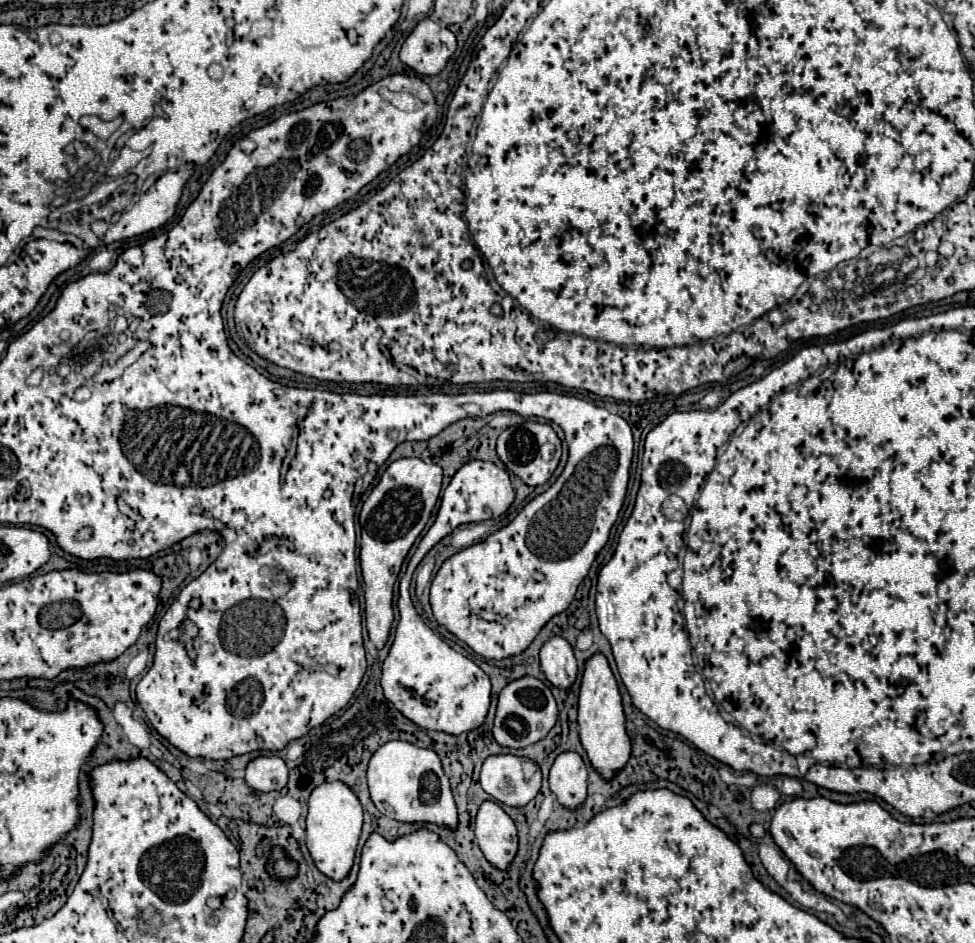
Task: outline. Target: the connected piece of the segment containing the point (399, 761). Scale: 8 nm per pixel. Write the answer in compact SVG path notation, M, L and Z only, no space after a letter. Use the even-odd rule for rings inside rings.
M408 741L384 743L368 763L368 787L376 809L386 817L408 823L428 821L446 827L458 825L456 803L448 777L442 771L440 757L432 749L424 749Z

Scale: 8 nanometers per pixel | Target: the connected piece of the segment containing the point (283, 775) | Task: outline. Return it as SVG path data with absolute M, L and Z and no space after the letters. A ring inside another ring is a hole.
M260 755L246 765L244 781L260 793L280 791L288 783L288 767L276 755Z

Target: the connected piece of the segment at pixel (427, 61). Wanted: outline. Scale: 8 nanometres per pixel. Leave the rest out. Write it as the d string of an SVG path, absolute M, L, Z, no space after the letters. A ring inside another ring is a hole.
M426 17L404 41L400 49L400 61L408 65L416 75L438 75L454 51L454 33L448 27Z

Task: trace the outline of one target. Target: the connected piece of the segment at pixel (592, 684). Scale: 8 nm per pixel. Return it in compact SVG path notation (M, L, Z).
M594 653L584 663L580 695L578 695L578 727L580 727L580 741L596 767L606 779L612 779L618 769L622 769L630 757L630 739L624 729L624 711L622 711L622 697L616 685L616 679L608 667L608 661L602 653Z

